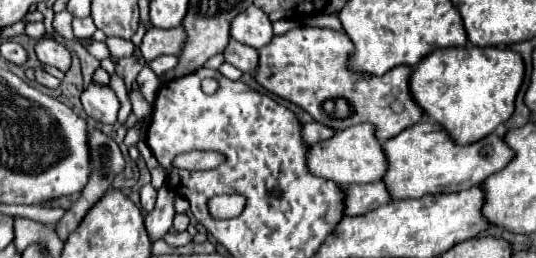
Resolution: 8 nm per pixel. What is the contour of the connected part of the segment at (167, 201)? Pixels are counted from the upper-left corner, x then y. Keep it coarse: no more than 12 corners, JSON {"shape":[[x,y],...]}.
{"shape":[[159,190],[155,210],[145,216],[151,242],[171,228],[175,194]]}

